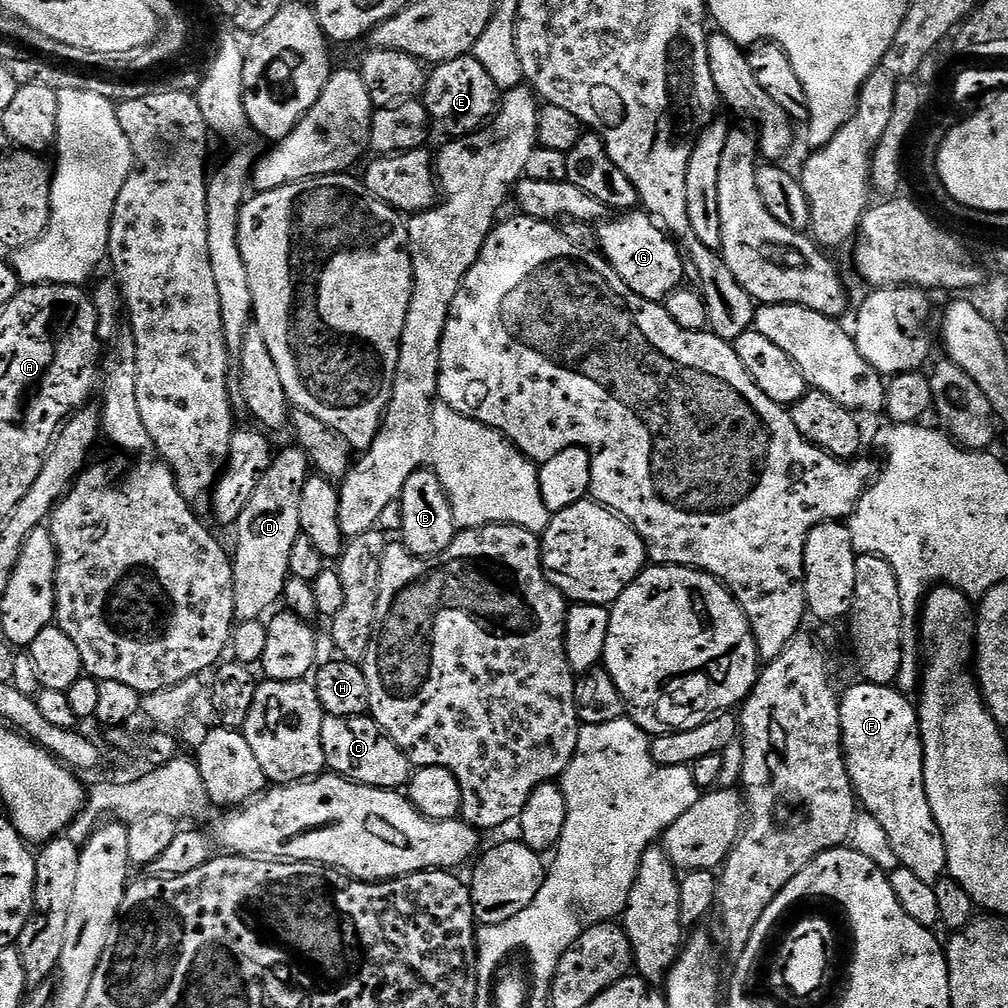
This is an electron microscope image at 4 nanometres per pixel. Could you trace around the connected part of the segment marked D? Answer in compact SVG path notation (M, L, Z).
M298 446L291 447L285 452L277 451L273 455L270 470L262 474L250 502L246 502L246 510L242 510L242 514L236 519L234 525L236 552L234 548L232 569L234 570L234 610L237 621L267 617L273 611L271 608L281 603L284 587L290 579L290 552L294 550L296 539L302 535L300 531L302 486L308 481L310 475L310 461L307 454Z

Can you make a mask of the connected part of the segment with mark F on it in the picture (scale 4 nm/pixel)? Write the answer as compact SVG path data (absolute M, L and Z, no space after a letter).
M867 682L852 684L843 689L840 696L840 738L844 746L846 775L852 779L852 788L863 811L882 822L882 828L894 846L897 861L903 867L914 870L918 878L935 885L948 870L946 842L940 833L938 822L930 810L926 798L924 781L924 742L920 733L920 713L917 705L912 704L899 692L896 686L876 685Z

